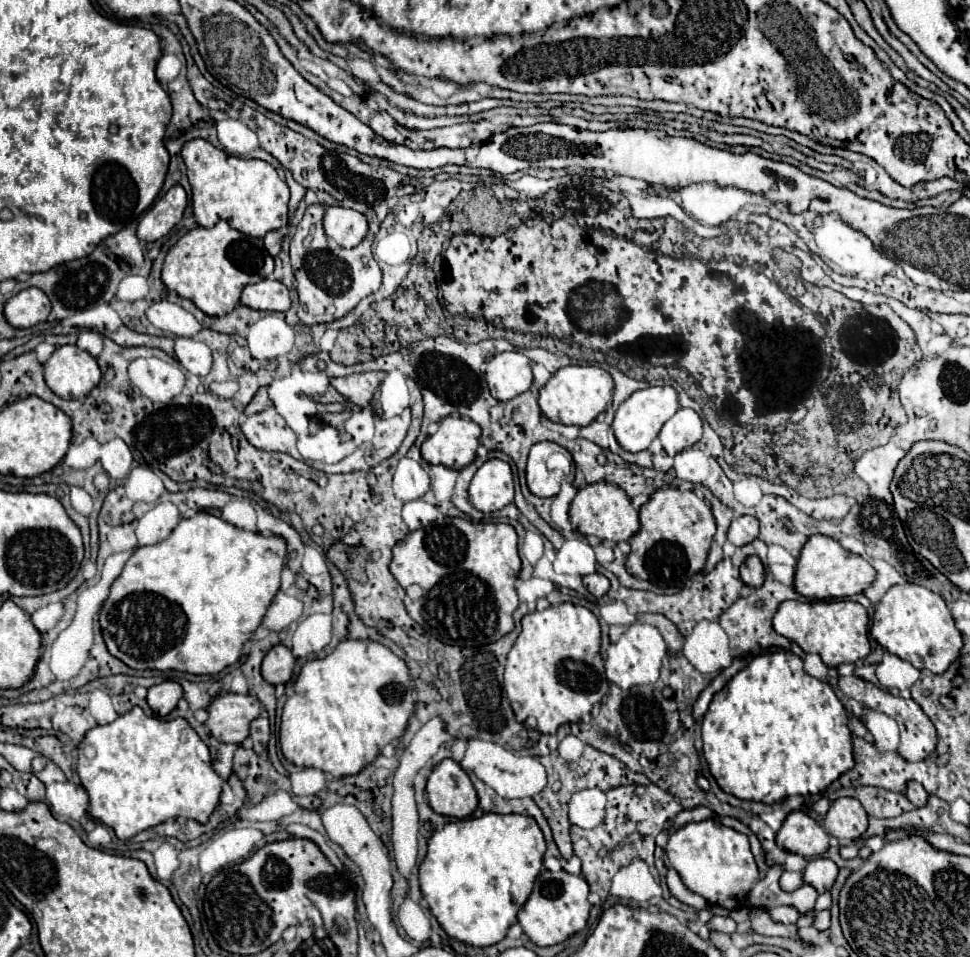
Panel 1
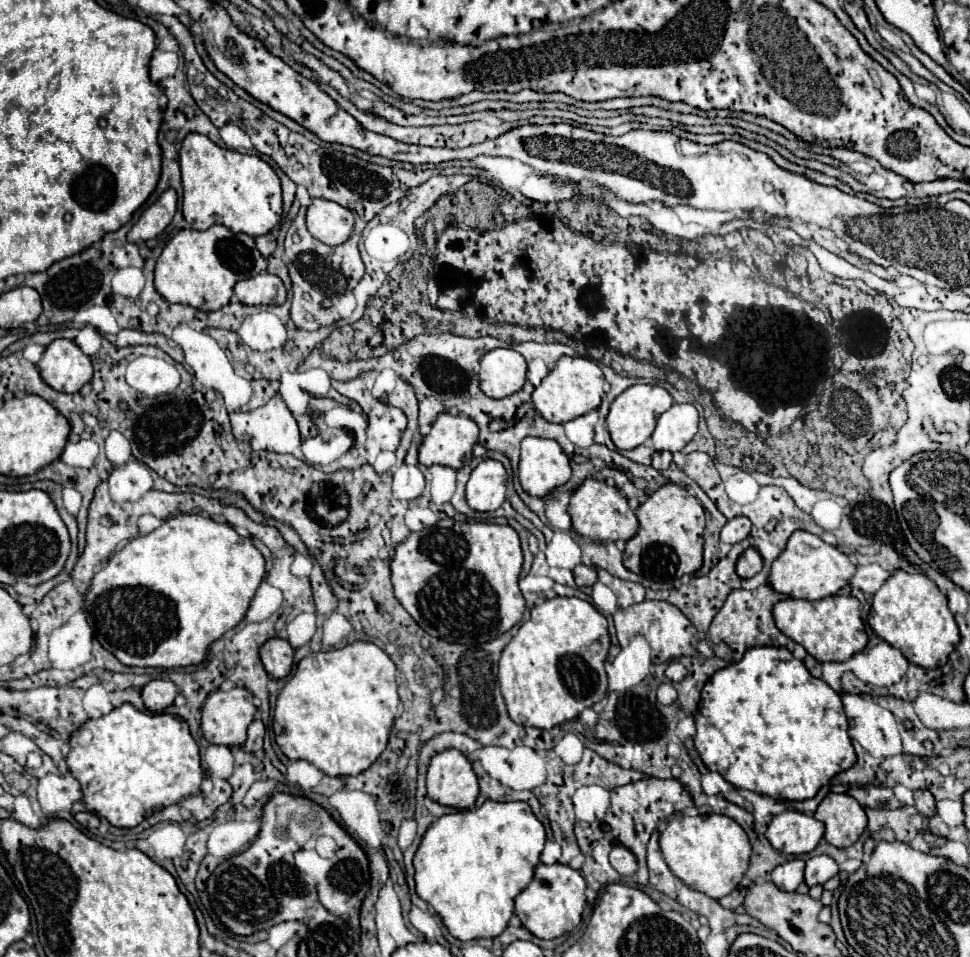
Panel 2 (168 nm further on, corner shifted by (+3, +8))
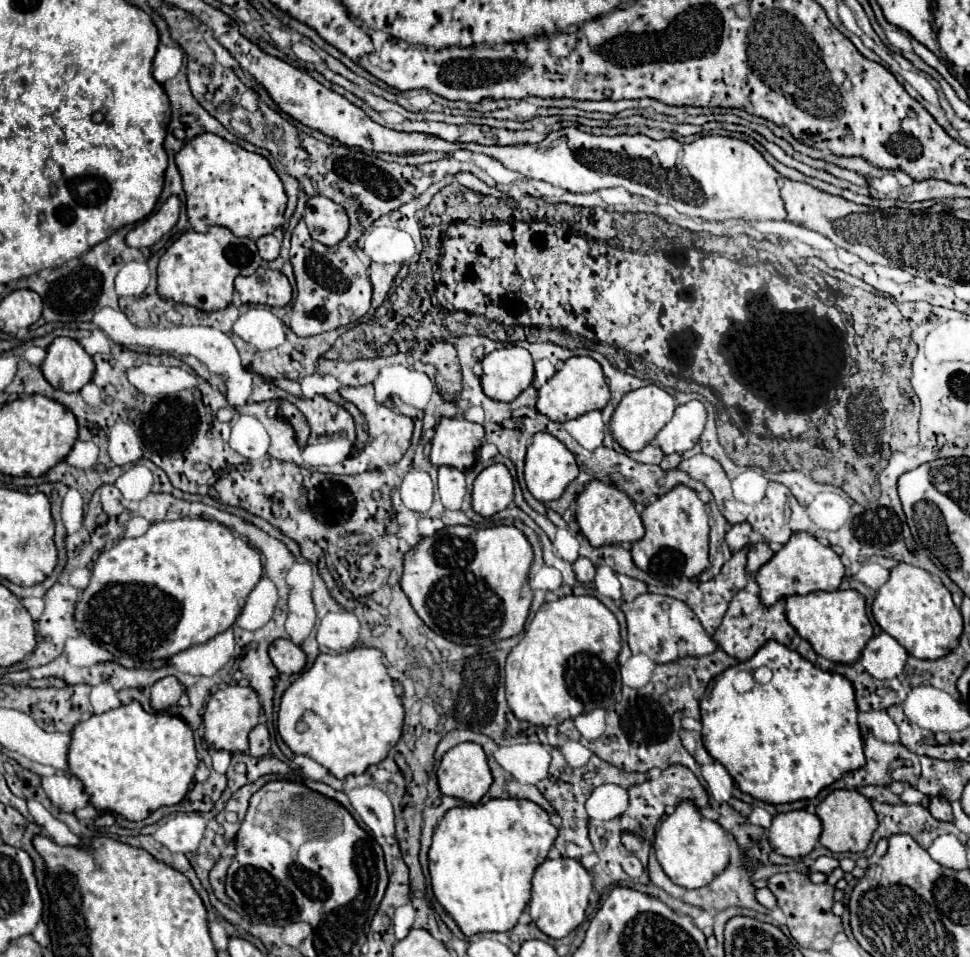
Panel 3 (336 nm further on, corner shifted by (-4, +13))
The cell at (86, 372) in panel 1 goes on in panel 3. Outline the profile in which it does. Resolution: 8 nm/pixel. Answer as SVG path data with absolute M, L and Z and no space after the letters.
M55 338L47 348L47 358L41 364L43 376L53 388L77 392L95 374L93 358L73 338Z

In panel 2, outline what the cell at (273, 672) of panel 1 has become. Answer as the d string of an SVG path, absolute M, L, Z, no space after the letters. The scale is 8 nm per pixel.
M274 637L262 645L260 659L272 679L284 679L292 671L294 649L288 645L288 641Z

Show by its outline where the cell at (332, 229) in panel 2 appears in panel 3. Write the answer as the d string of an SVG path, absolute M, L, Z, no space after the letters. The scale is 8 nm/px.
M311 196L307 200L305 222L313 240L325 246L335 246L349 232L347 212L343 212L341 204L335 204L325 196Z

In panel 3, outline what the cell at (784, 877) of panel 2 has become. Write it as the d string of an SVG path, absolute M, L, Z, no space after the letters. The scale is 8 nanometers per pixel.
M819 856L811 866L809 866L809 872L823 872L829 875L833 868L839 866L839 860L831 858L831 856Z

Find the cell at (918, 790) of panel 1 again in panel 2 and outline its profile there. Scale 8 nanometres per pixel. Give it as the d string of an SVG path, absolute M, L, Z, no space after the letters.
M920 789L920 791L914 791L914 799L916 799L916 809L920 815L924 817L936 815L936 799L932 797L932 793L928 793L926 789Z

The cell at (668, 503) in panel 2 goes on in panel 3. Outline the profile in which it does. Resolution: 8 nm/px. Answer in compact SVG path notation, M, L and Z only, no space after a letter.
M683 484L671 488L643 510L641 520L645 526L645 536L633 542L631 548L637 568L665 584L679 576L695 578L709 568L709 514L695 490Z

